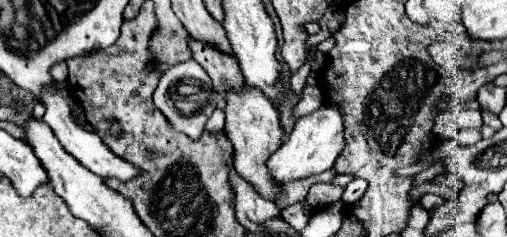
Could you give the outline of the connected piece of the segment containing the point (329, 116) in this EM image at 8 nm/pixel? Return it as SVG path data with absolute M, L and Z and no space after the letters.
M325 102L319 110L299 118L291 136L287 136L283 146L279 148L279 152L275 152L269 158L269 162L267 162L269 170L275 176L275 180L279 180L279 184L293 182L293 180L299 180L299 178L305 178L311 174L319 174L335 164L337 156L345 148L345 136L343 136L343 114L339 110L335 110L333 106L335 104L327 106L327 102Z

